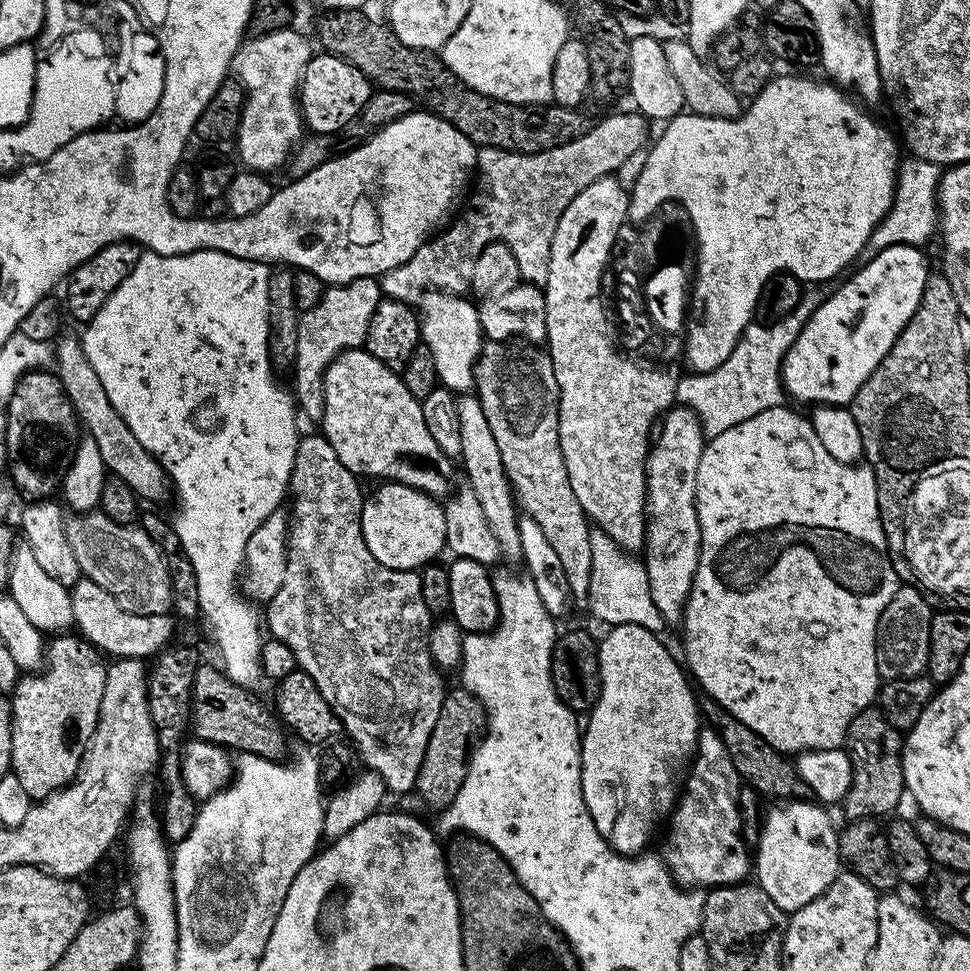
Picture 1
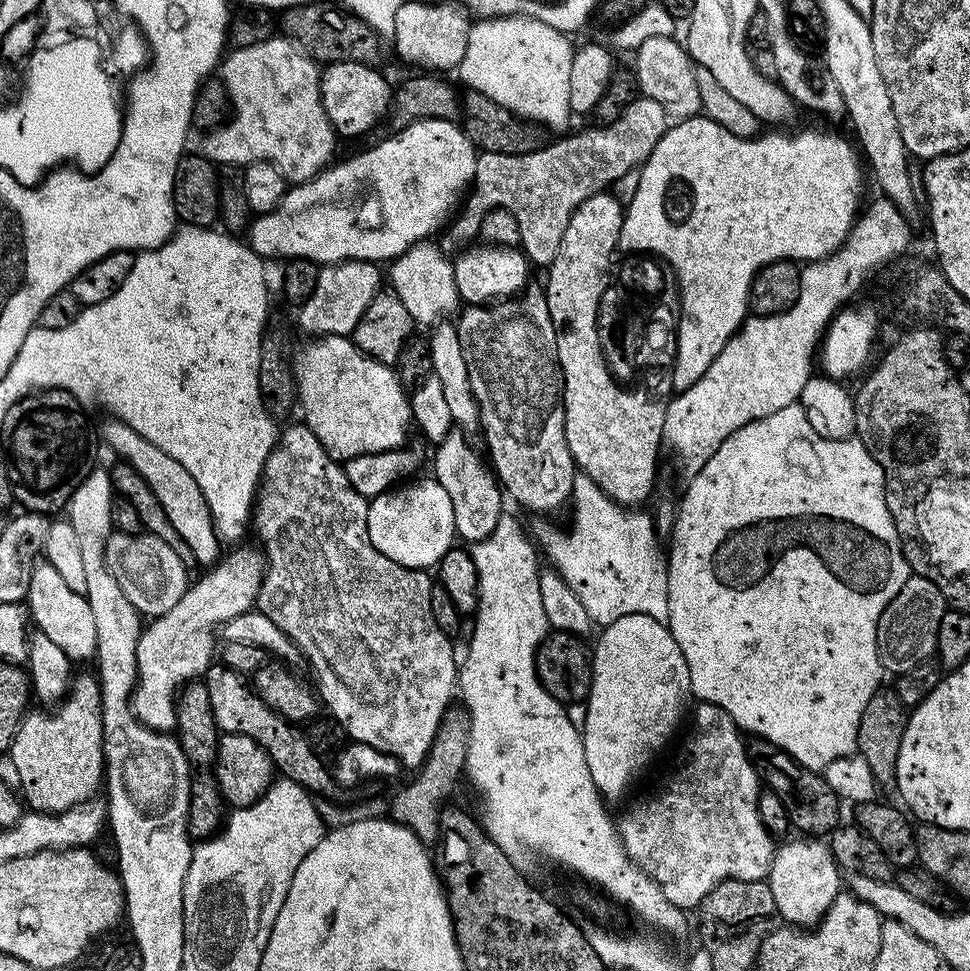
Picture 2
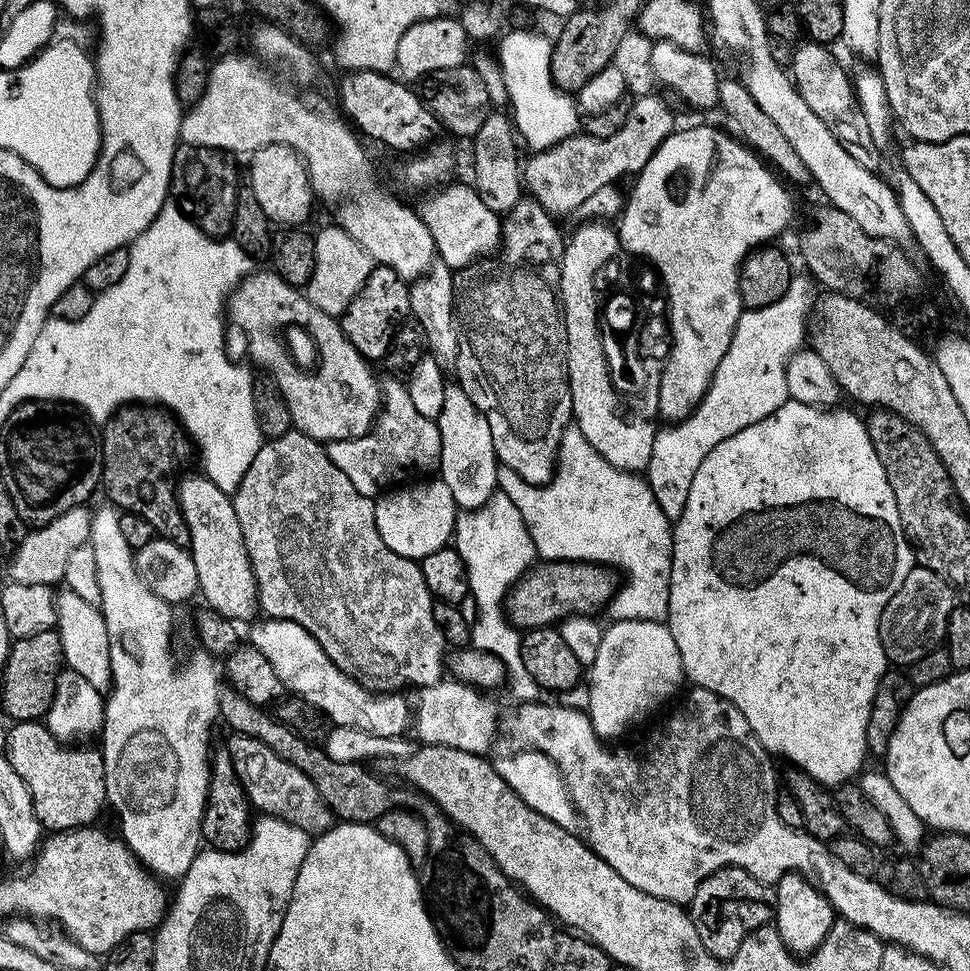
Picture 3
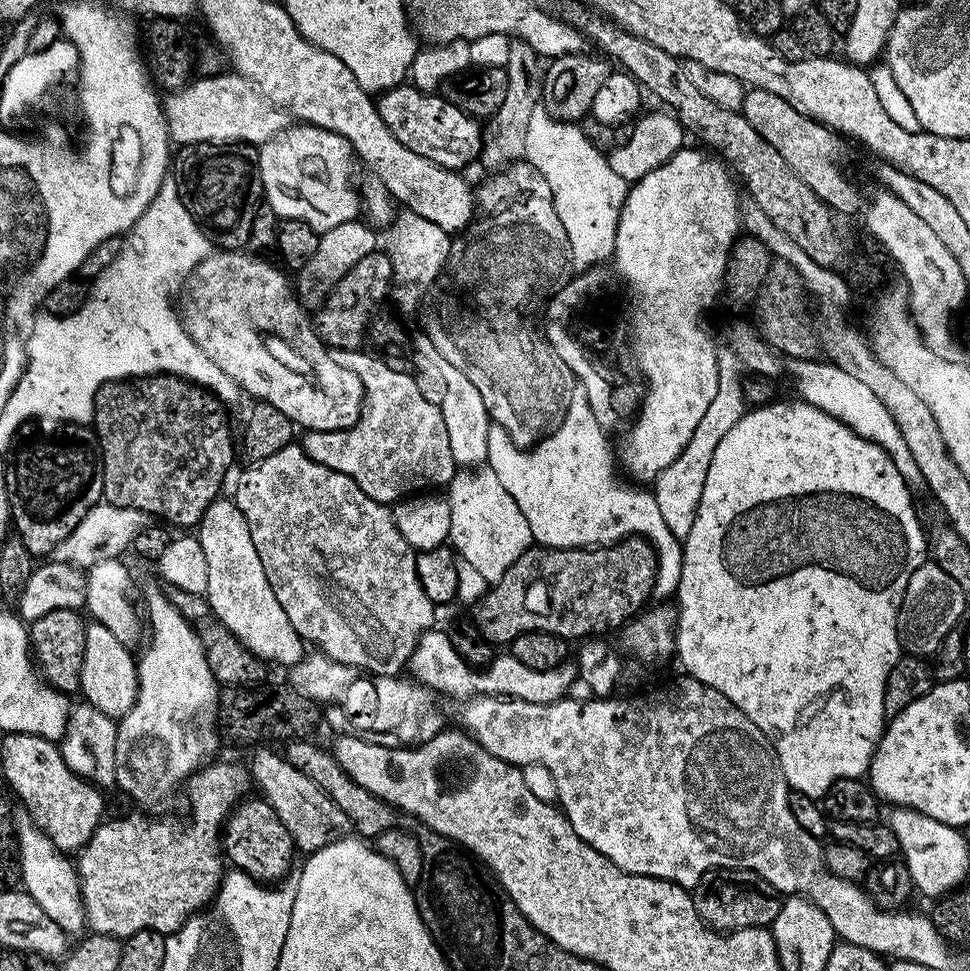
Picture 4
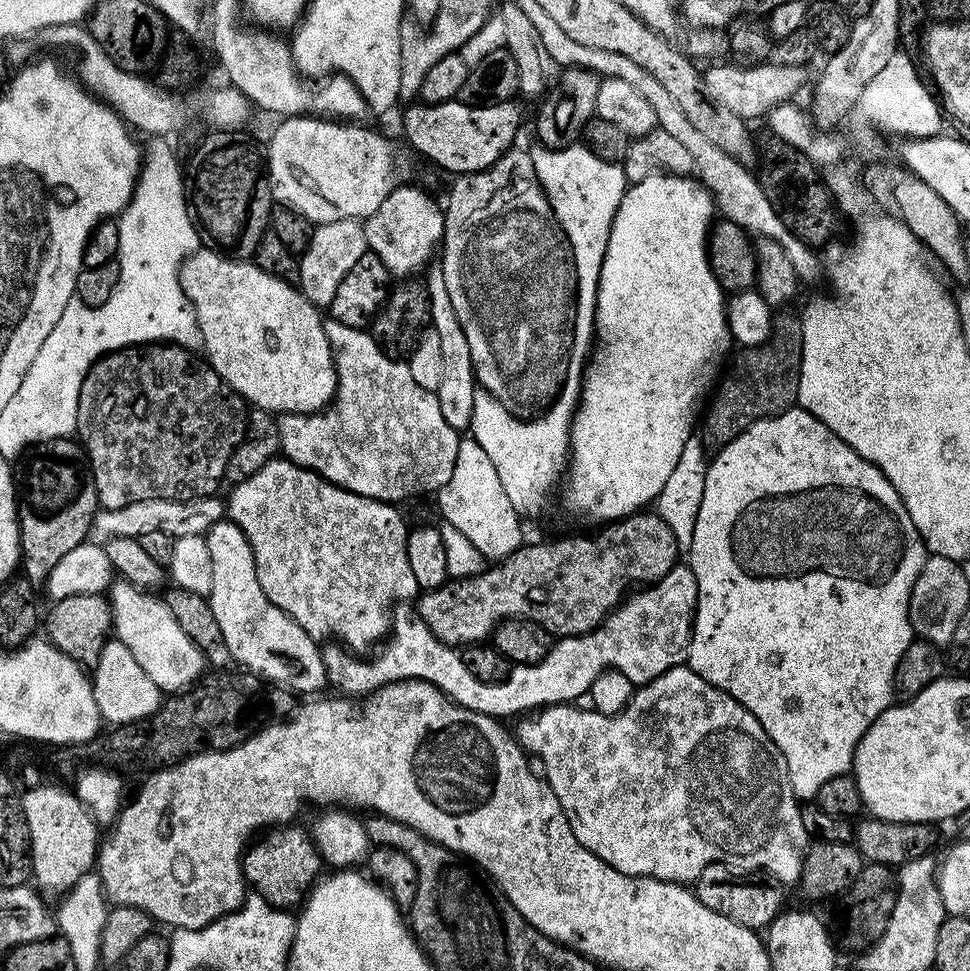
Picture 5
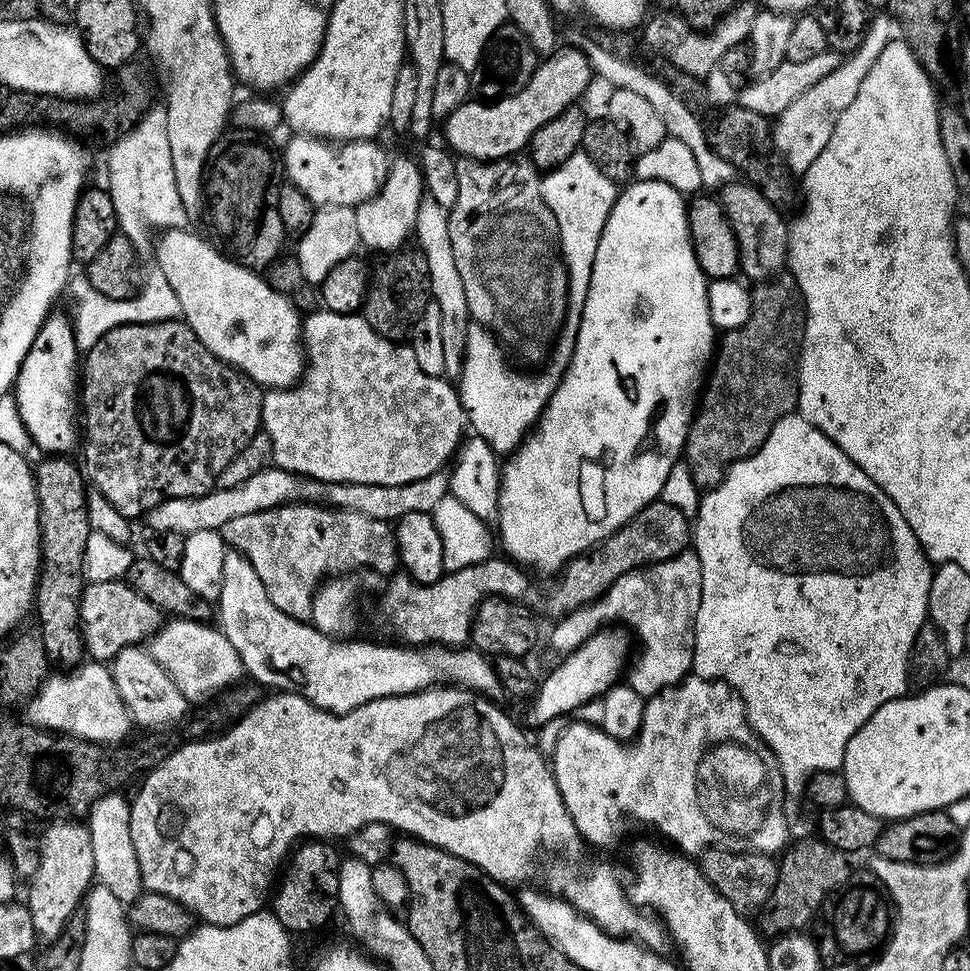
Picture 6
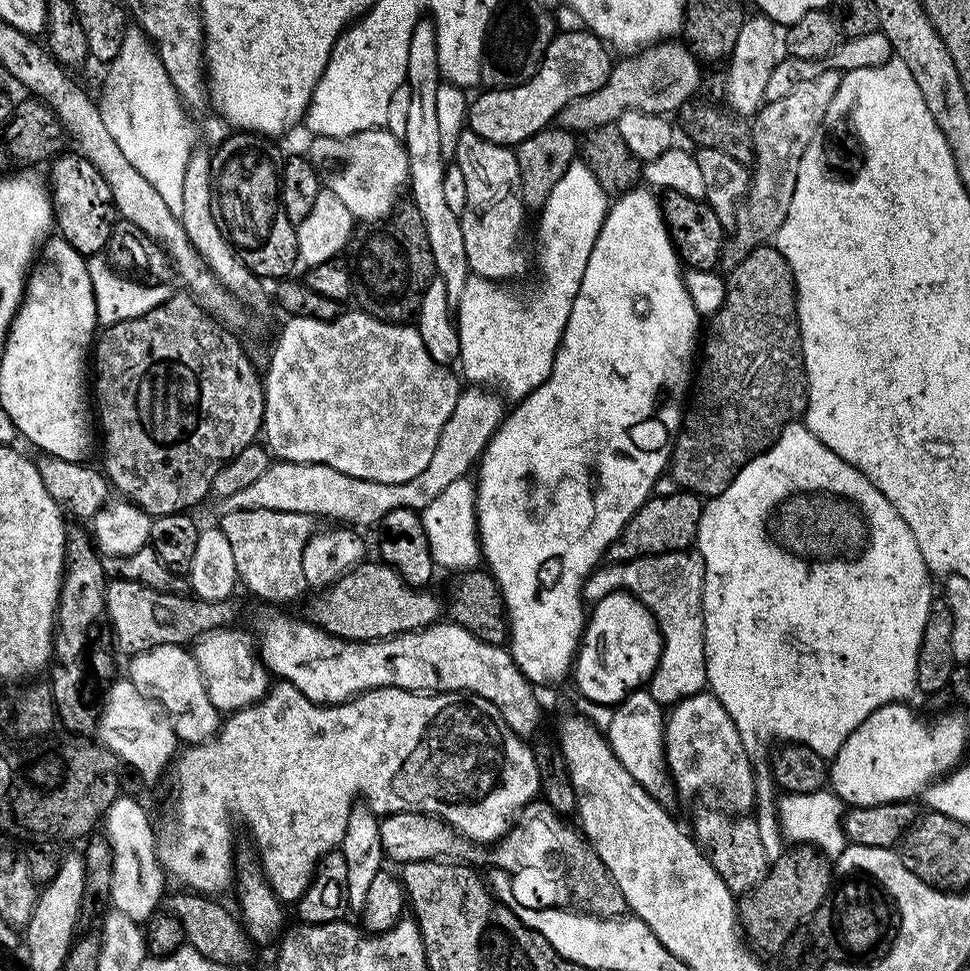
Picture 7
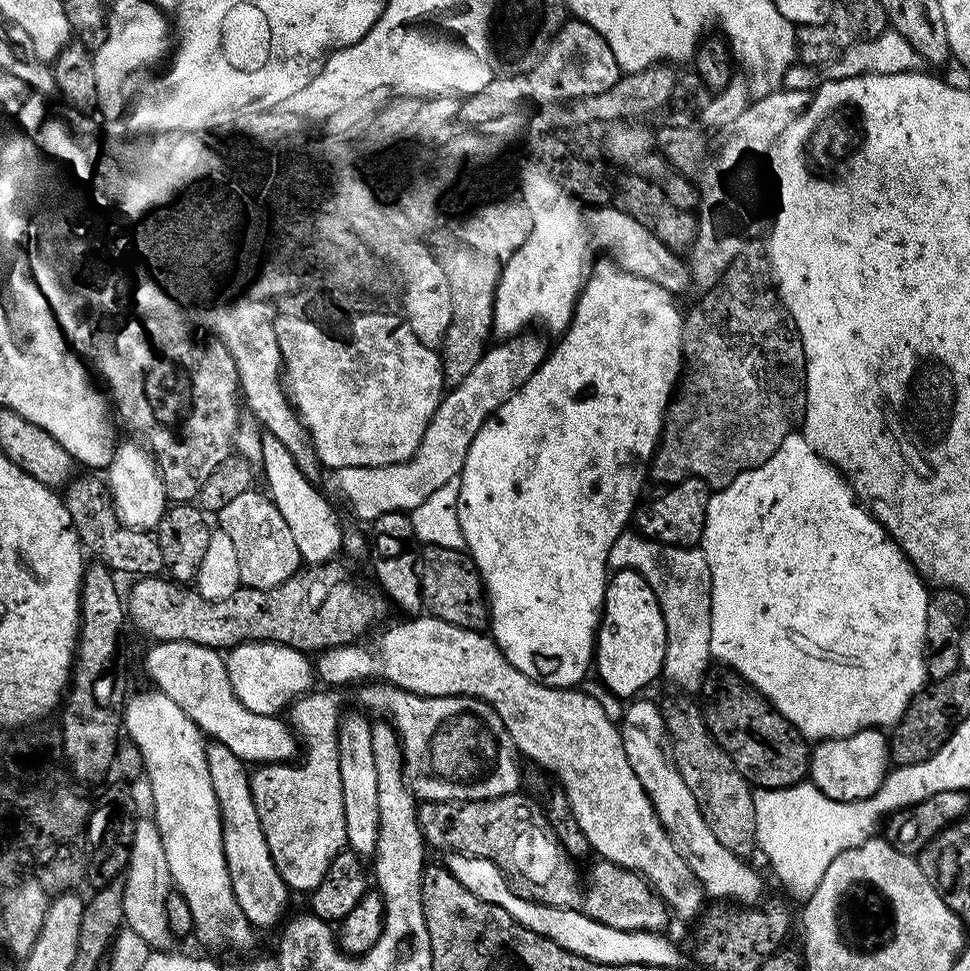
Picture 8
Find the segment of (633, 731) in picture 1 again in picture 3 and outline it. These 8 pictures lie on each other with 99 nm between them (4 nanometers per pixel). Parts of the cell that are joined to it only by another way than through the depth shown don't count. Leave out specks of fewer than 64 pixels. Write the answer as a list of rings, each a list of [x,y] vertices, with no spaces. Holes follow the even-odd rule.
[[[618,620],[609,623],[603,631],[596,660],[588,670],[590,688],[586,711],[600,738],[611,740],[672,697],[686,677],[678,644],[665,623]]]

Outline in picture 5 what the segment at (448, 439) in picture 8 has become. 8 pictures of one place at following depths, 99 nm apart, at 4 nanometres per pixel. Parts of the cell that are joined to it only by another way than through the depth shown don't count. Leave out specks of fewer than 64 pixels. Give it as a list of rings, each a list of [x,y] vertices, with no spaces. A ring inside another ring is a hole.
[[[219,495],[199,496],[193,500],[146,499],[129,506],[97,511],[93,520],[93,533],[99,539],[114,537],[139,538],[147,531],[161,531],[177,540],[182,537],[204,536],[218,521],[225,519],[226,504]]]

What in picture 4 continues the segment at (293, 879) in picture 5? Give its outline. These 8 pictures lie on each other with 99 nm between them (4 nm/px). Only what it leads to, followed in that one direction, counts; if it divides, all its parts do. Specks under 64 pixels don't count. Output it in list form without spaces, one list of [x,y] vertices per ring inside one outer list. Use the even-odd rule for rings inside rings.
[[[263,798],[255,799],[245,799],[243,802],[237,803],[227,817],[226,823],[222,828],[222,852],[226,857],[227,863],[228,860],[232,863],[231,867],[233,869],[246,873],[251,880],[257,882],[280,882],[283,881],[280,879],[287,874],[288,867],[292,864],[294,845],[286,826],[282,826],[282,818],[278,818],[278,814],[270,807],[268,801]]]

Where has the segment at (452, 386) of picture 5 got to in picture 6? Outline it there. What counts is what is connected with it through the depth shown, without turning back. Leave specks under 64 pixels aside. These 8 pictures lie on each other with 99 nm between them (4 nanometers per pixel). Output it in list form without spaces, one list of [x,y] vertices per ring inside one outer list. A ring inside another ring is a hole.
[[[425,198],[418,208],[416,219],[415,243],[418,251],[424,255],[428,267],[428,277],[432,287],[431,299],[442,314],[442,350],[446,353],[446,370],[444,376],[459,377],[464,366],[464,351],[466,350],[466,334],[470,317],[466,302],[466,289],[462,286],[462,274],[458,274],[458,265],[454,262],[454,249],[450,246],[449,209],[438,206],[431,198]]]

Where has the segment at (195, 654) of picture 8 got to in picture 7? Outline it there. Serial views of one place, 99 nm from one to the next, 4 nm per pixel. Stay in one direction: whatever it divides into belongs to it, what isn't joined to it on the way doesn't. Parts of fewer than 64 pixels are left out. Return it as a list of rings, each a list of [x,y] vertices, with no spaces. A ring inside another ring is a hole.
[[[179,644],[154,646],[139,652],[127,661],[127,679],[147,699],[155,702],[172,721],[177,737],[188,744],[201,744],[215,736],[221,723],[221,713],[210,702],[202,674],[196,665],[195,655]]]

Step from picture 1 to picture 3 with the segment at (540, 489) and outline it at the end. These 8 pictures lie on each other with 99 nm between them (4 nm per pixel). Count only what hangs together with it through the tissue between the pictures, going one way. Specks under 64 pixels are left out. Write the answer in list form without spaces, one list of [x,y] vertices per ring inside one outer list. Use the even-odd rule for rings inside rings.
[[[521,198],[519,202],[507,213],[502,220],[502,243],[495,258],[485,259],[466,268],[461,268],[452,277],[452,293],[456,303],[456,333],[460,343],[460,353],[456,355],[454,365],[455,379],[460,385],[460,389],[467,394],[470,402],[478,406],[478,410],[490,422],[490,434],[494,438],[494,450],[496,459],[503,467],[514,470],[526,482],[531,484],[546,484],[553,479],[558,467],[556,451],[560,448],[560,443],[565,443],[564,427],[573,423],[572,414],[572,388],[568,385],[568,343],[566,342],[566,330],[564,329],[564,318],[560,307],[560,297],[558,289],[560,286],[560,263],[566,243],[565,233],[560,233],[557,221],[549,215],[547,210],[536,200],[531,198]]]

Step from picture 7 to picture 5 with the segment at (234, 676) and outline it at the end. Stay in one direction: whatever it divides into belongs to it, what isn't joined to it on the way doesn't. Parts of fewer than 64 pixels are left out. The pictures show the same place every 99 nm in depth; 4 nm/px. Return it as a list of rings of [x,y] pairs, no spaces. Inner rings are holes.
[[[120,578],[111,585],[110,603],[115,639],[121,640],[126,646],[126,650],[130,650],[130,654],[134,654],[134,662],[138,662],[138,666],[142,666],[142,670],[146,670],[150,679],[160,687],[161,693],[179,694],[191,689],[205,675],[204,655],[198,650],[198,646],[194,646],[194,642],[186,636],[186,630],[182,630],[182,626],[178,626],[178,618],[174,618],[174,614],[164,605],[164,601],[159,595],[136,588],[128,580]]]

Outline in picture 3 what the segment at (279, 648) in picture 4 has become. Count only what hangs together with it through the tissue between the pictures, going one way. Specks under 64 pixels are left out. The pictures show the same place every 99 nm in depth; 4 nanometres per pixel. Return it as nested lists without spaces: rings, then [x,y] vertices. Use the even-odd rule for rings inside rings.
[[[197,474],[179,481],[176,499],[190,530],[190,551],[198,570],[199,595],[204,595],[211,611],[233,622],[251,621],[257,615],[260,598],[256,595],[256,579],[242,538],[242,526],[238,526],[238,514],[234,514],[232,496],[218,490],[207,476]]]

